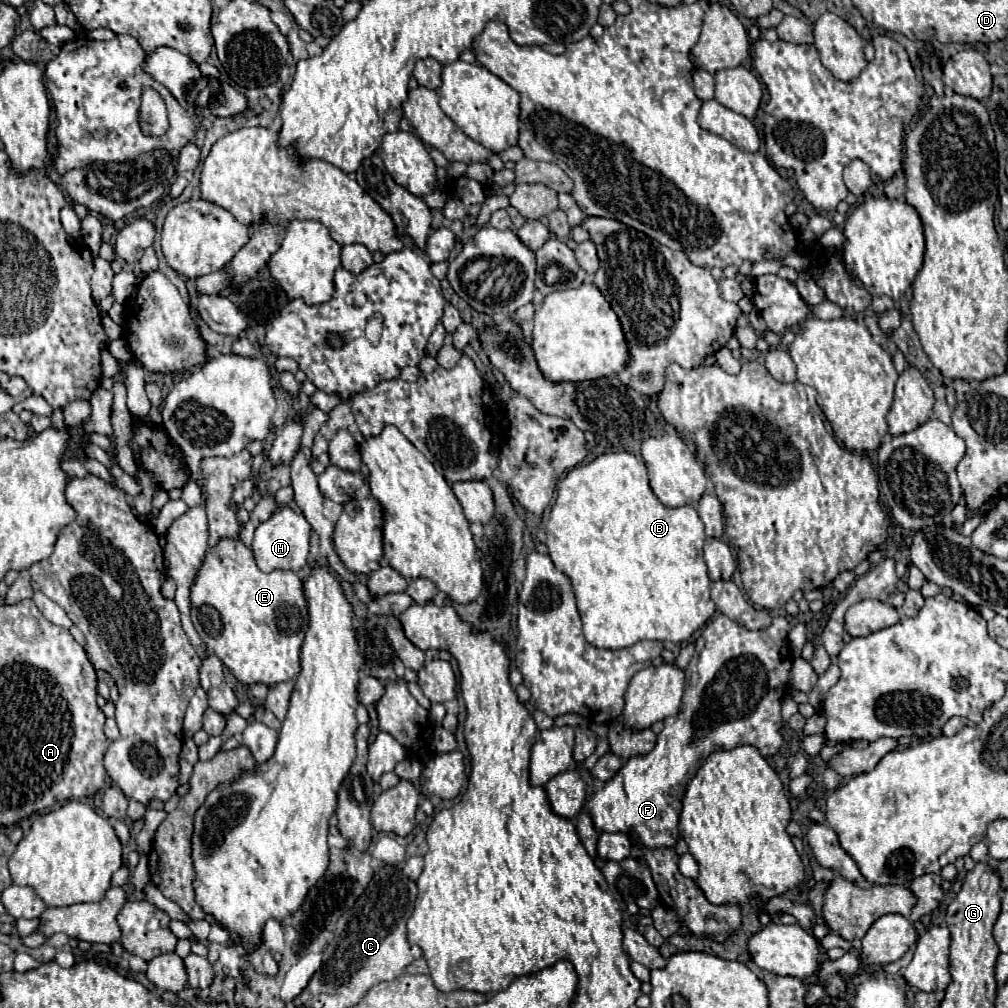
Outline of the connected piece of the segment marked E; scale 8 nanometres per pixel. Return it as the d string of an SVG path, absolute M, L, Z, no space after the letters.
M238 537L220 539L206 551L190 589L192 623L206 647L244 683L274 685L300 673L300 645L308 631L302 579L294 571L262 573L252 549Z

